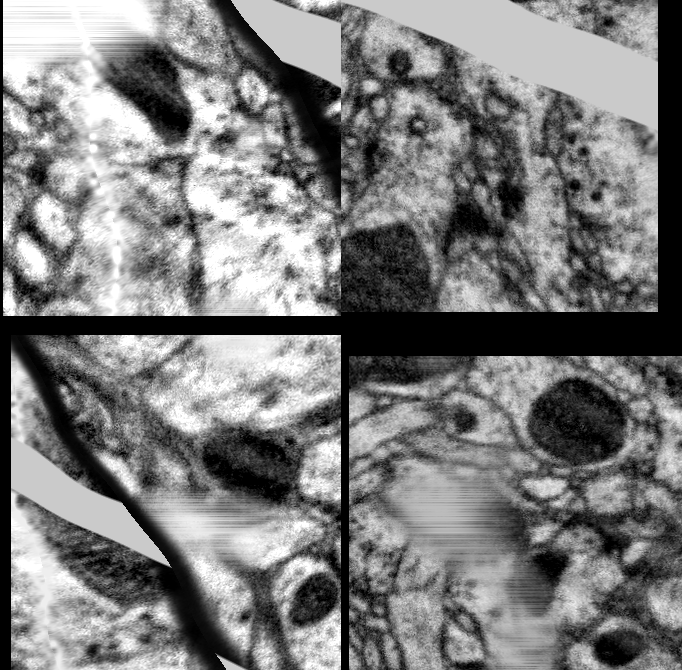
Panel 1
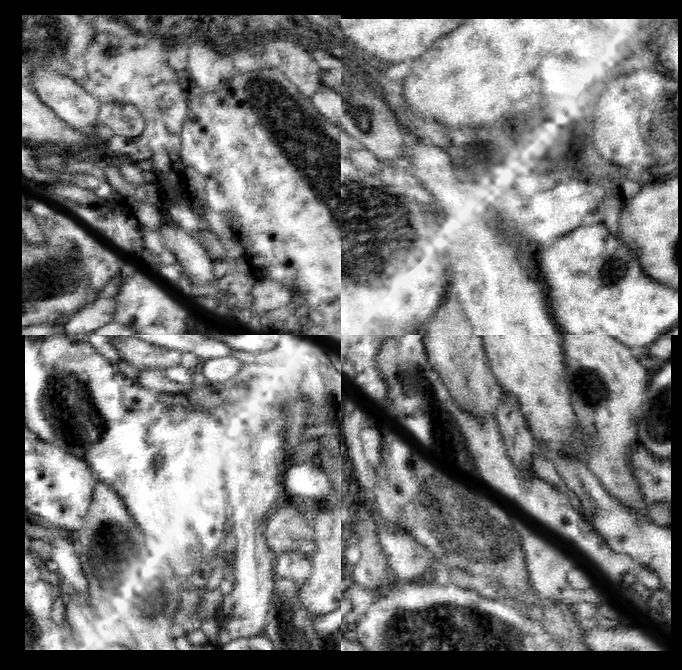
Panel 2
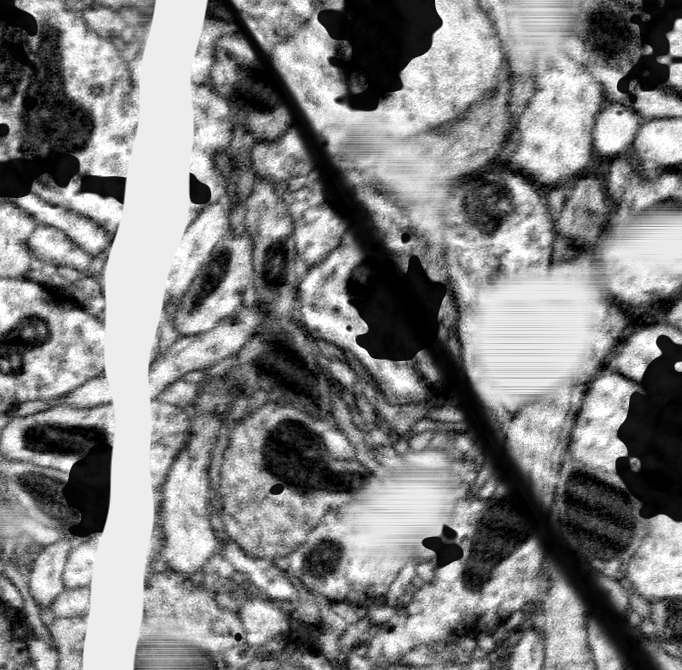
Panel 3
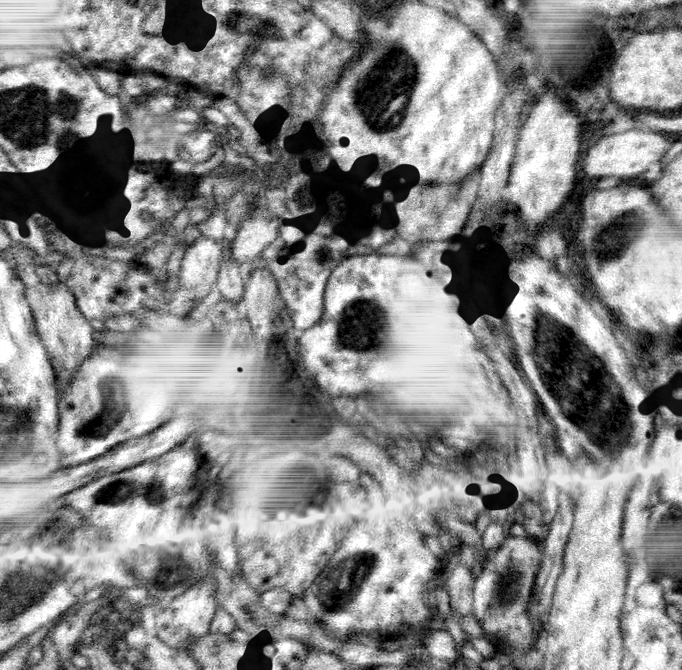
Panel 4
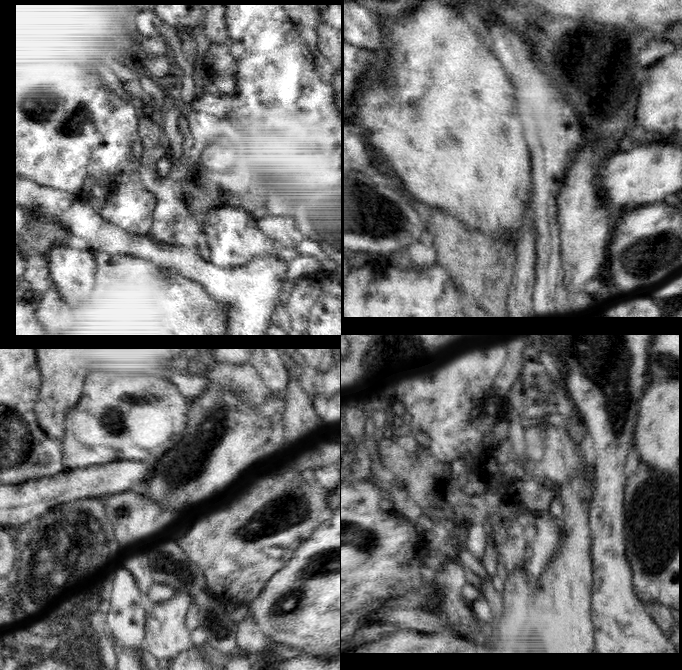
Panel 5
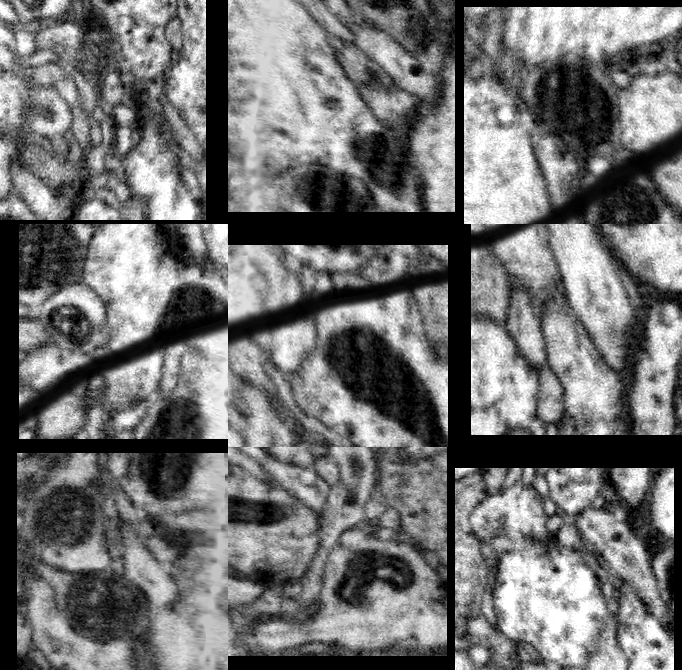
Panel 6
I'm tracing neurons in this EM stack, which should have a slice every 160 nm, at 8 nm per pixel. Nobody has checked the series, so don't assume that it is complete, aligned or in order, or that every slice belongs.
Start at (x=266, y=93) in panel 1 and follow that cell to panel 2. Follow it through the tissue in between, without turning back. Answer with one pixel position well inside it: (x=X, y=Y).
(x=519, y=445)

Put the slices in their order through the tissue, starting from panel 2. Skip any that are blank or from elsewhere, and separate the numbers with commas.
2, 1, 6, 5, 4, 3

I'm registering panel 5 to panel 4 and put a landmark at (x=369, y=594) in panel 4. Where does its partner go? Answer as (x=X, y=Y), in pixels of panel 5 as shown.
(x=330, y=586)

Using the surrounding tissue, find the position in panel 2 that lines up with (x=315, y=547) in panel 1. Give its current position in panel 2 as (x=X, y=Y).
(x=615, y=209)

